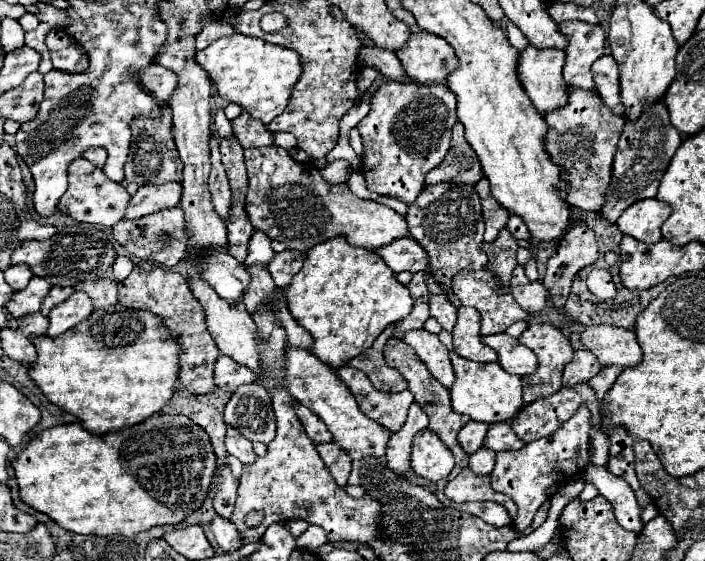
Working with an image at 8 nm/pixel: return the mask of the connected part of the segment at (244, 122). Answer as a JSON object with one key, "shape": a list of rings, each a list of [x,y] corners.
{"shape":[[[245,112],[233,120],[233,132],[237,134],[243,148],[261,148],[273,144],[273,136],[267,132],[267,126]]]}

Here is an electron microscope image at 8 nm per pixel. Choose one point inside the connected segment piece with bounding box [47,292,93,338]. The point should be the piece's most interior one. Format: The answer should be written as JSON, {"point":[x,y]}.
{"point":[78,307]}

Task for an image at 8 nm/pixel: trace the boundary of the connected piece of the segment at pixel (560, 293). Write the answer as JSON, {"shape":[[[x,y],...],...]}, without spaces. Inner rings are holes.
{"shape":[[[583,220],[575,222],[551,254],[543,278],[543,286],[559,310],[563,310],[563,304],[569,296],[573,276],[581,268],[593,264],[597,256],[597,240],[593,230]]]}

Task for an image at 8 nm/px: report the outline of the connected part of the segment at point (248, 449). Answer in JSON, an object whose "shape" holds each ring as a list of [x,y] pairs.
{"shape":[[[227,428],[225,446],[227,446],[227,452],[239,458],[243,464],[253,464],[257,460],[257,454],[253,452],[253,444],[245,436],[241,436],[235,428]]]}

